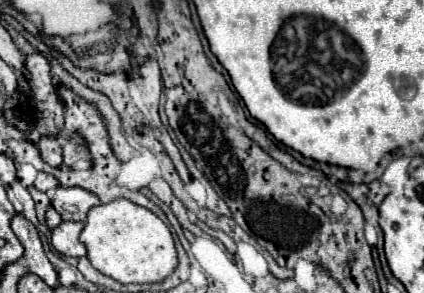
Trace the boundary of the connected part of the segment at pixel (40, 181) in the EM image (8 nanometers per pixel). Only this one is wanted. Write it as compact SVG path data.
M38 172L38 178L36 178L34 186L36 186L38 190L50 190L50 188L56 188L56 186L58 186L58 180L56 180L54 176L46 174L46 172Z

